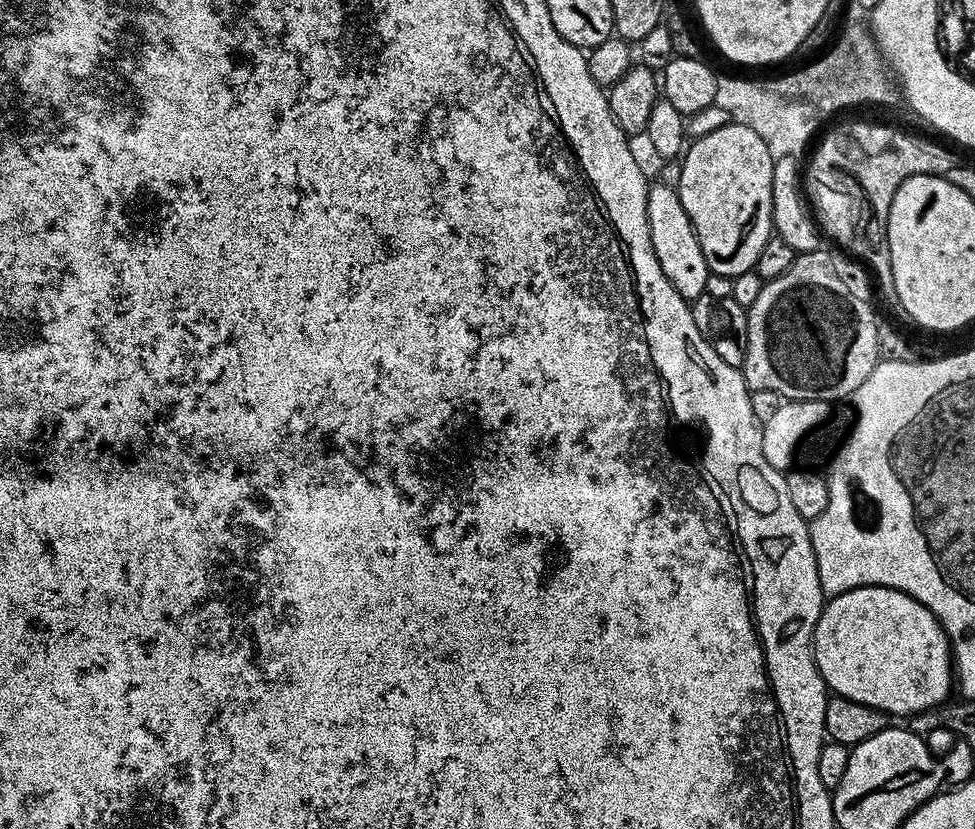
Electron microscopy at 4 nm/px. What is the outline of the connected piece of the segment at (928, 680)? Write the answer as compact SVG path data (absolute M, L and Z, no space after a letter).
M869 586L867 588L852 588L844 592L841 596L833 596L825 603L820 611L820 617L816 623L816 629L812 631L812 654L816 657L816 665L822 674L825 685L835 695L845 696L854 702L862 702L866 706L874 706L878 710L888 713L889 717L908 716L915 717L918 712L925 712L928 708L938 708L949 699L948 691L954 688L954 661L952 650L948 643L948 636L944 628L940 625L936 615L925 606L919 604L912 596L907 596L904 592L899 592L893 588L878 588Z

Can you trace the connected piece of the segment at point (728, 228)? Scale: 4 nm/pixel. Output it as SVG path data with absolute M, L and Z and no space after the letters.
M731 122L704 137L693 139L682 156L682 182L678 189L682 206L696 231L702 258L713 276L737 276L755 269L758 254L766 246L772 227L773 158L766 143L749 125Z

